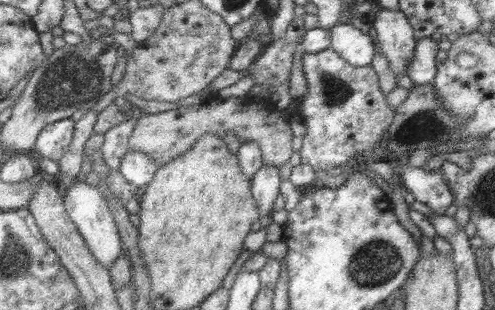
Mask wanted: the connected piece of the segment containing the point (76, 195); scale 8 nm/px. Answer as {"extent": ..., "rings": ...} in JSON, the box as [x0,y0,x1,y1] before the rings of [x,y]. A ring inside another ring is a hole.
{"extent":[65,177,123,268],"rings":[[[79,177],[78,181],[71,184],[67,189],[65,199],[67,214],[87,242],[95,259],[105,268],[113,266],[115,261],[119,259],[119,255],[122,255],[123,243],[122,236],[119,235],[118,225],[110,211],[110,205],[107,203],[103,191],[98,186],[92,186],[81,181]]]}

